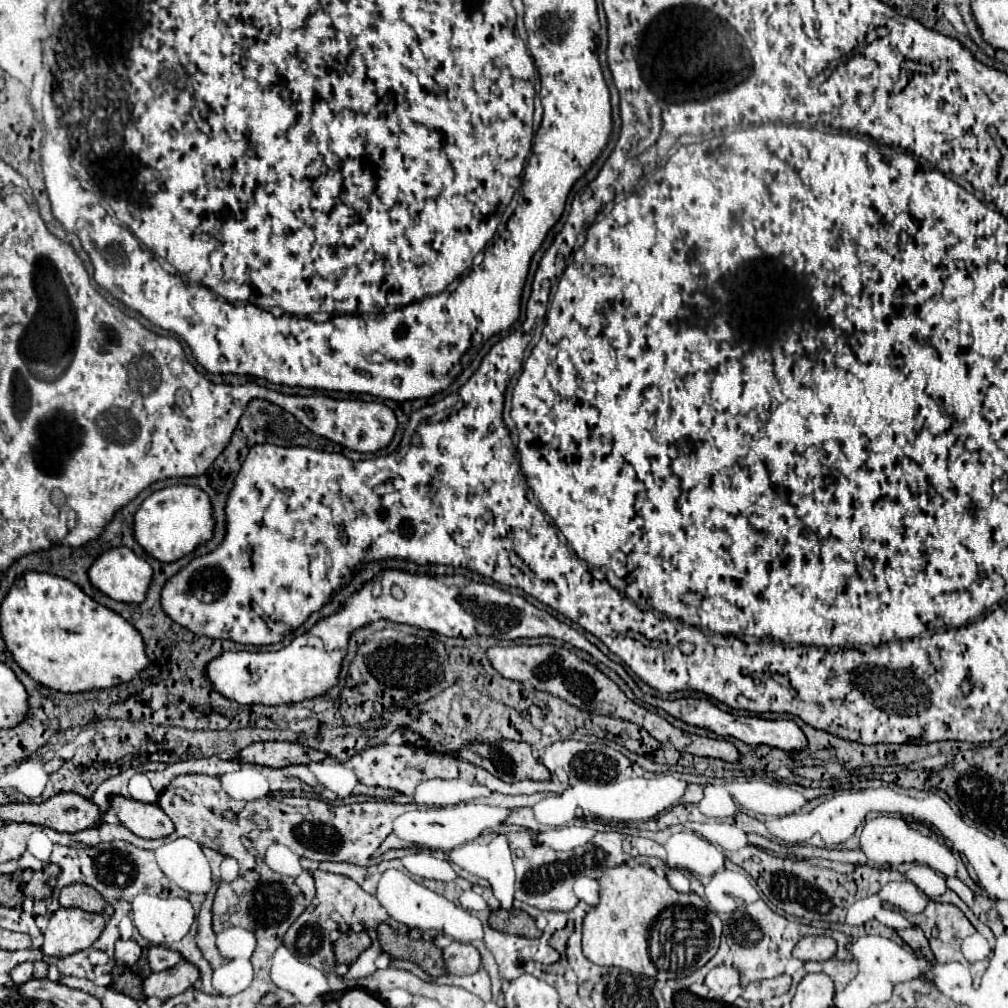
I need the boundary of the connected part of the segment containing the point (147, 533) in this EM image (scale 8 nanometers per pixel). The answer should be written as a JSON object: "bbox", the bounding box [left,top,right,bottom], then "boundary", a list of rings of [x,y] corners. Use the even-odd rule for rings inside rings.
{"bbox":[135,484,213,562],"boundary":[[[177,484],[153,492],[135,514],[135,538],[137,542],[157,560],[175,562],[185,554],[191,554],[199,544],[213,536],[213,506],[207,496],[197,486]]]}

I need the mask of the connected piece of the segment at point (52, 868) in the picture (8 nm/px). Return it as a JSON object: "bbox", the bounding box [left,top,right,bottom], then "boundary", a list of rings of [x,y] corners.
{"bbox":[23,864,61,900],"boundary":[[[47,864],[45,868],[41,868],[39,872],[33,874],[33,878],[25,884],[23,892],[27,896],[31,896],[33,900],[45,900],[53,894],[53,888],[55,888],[55,880],[59,876],[61,868],[57,864]]]}

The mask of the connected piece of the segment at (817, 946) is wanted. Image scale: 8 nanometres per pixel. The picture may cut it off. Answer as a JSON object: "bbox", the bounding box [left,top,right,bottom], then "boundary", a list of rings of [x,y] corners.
{"bbox":[793,936,837,962],"boundary":[[[809,936],[809,938],[801,938],[801,942],[797,942],[797,946],[793,948],[793,958],[801,960],[801,962],[809,962],[809,960],[829,960],[837,950],[837,944],[833,938],[829,936]]]}

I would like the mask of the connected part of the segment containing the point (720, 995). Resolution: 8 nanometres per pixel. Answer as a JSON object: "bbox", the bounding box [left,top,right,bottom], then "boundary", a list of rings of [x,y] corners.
{"bbox":[705,966,739,1000],"boundary":[[[717,966],[705,976],[709,1000],[723,1000],[733,988],[739,986],[739,972],[733,966]]]}

